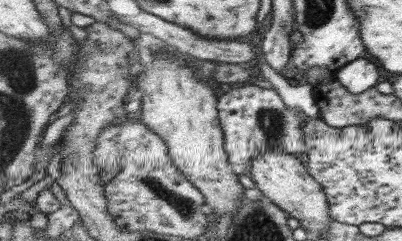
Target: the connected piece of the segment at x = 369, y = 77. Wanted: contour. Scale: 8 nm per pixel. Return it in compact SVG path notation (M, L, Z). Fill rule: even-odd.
M366 55L341 67L335 75L350 93L364 93L368 88L378 85L382 77L376 59Z

